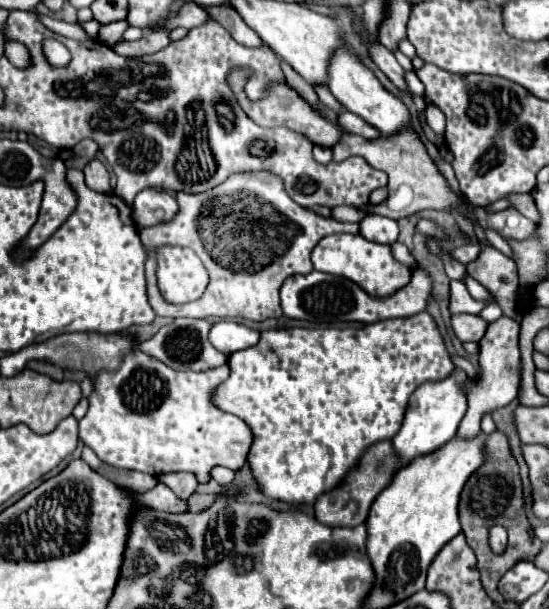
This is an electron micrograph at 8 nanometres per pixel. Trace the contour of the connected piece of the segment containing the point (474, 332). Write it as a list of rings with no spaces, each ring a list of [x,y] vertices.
[[[471,314],[451,316],[451,326],[453,326],[455,336],[461,342],[479,342],[487,330],[487,322],[481,320],[479,316],[471,316]]]

